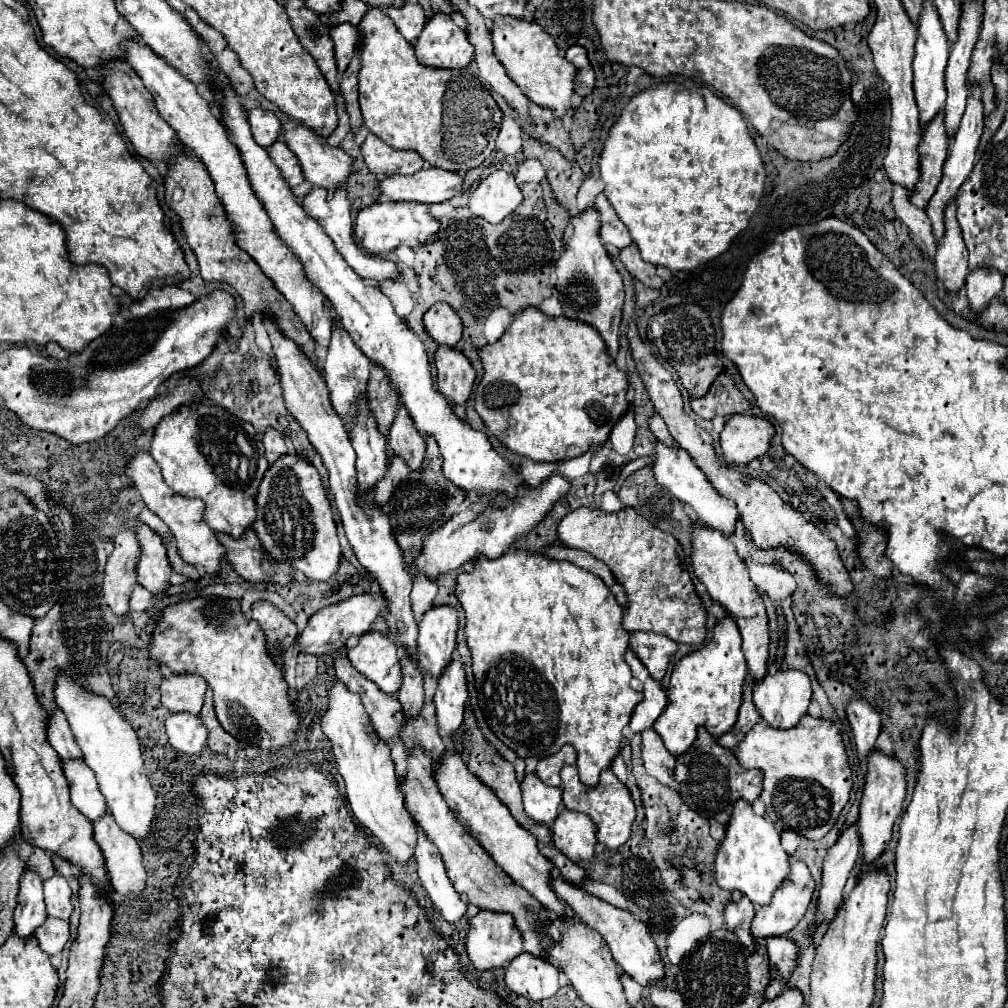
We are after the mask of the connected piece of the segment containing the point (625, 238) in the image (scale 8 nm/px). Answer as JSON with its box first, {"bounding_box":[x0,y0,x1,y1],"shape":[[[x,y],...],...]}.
{"bounding_box":[594,193,632,249],"shape":[[[604,193],[598,195],[598,199],[594,201],[594,207],[600,211],[600,219],[602,219],[602,229],[600,229],[602,241],[610,243],[610,245],[614,245],[618,249],[624,249],[624,247],[632,245],[632,237],[630,237],[626,225],[616,217],[616,211],[606,201]]]}

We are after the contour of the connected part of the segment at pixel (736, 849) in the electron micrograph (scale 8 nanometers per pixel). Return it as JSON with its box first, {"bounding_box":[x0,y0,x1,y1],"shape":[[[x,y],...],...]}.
{"bounding_box":[716,801,790,905],"shape":[[[738,801],[734,805],[726,837],[716,855],[716,881],[726,891],[740,891],[754,905],[768,905],[772,893],[790,875],[790,855],[780,845],[780,833],[764,817],[752,811],[752,805]]]}

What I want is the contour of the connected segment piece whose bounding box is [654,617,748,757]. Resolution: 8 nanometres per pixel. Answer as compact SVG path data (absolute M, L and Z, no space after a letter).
M724 617L714 627L714 639L708 641L708 645L684 655L674 665L668 687L668 707L654 723L664 747L678 757L692 747L698 727L706 727L714 737L728 733L736 723L738 709L742 705L742 685L746 675L748 667L742 653L742 637L736 623L730 617Z

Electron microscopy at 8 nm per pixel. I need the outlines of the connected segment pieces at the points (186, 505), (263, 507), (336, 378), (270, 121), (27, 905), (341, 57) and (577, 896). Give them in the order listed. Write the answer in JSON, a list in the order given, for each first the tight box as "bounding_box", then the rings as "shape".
[{"bounding_box":[126,451,226,575],"shape":[[[140,451],[136,453],[128,467],[126,467],[126,475],[132,479],[134,487],[140,491],[146,507],[156,513],[172,531],[172,535],[176,537],[176,545],[178,545],[178,553],[180,557],[202,569],[204,573],[208,575],[218,575],[220,569],[222,569],[222,563],[226,559],[226,549],[222,547],[222,543],[218,541],[216,533],[206,525],[204,521],[204,503],[200,499],[186,499],[186,497],[180,497],[178,493],[174,493],[166,483],[164,483],[164,477],[160,473],[160,467],[158,463],[152,459],[152,455]]]},{"bounding_box":[254,429,340,581],"shape":[[[268,429],[262,437],[262,443],[266,447],[266,459],[272,467],[266,471],[258,489],[258,517],[254,531],[264,549],[276,561],[292,565],[312,581],[328,581],[338,573],[340,567],[340,543],[322,479],[306,457],[286,455],[288,449],[282,433],[276,429]]]},{"bounding_box":[324,329,370,427],"shape":[[[336,329],[332,335],[332,343],[328,349],[328,357],[324,361],[324,379],[326,379],[326,387],[330,391],[330,401],[334,411],[342,417],[346,427],[352,427],[354,423],[354,403],[366,393],[366,383],[368,383],[368,371],[370,371],[370,361],[368,357],[356,347],[356,343],[352,341],[352,337],[344,331],[344,329]]]},{"bounding_box":[248,109,282,147],"shape":[[[252,109],[252,111],[248,111],[248,121],[250,121],[250,127],[252,127],[254,141],[260,147],[270,147],[282,131],[282,123],[272,111]]]},{"bounding_box":[14,871,46,939],"shape":[[[26,871],[20,881],[18,907],[14,911],[14,923],[16,923],[14,933],[20,939],[28,939],[40,925],[44,925],[44,921],[46,921],[46,909],[42,897],[42,879],[34,871]]]},{"bounding_box":[330,23,360,73],"shape":[[[342,23],[342,25],[336,25],[332,31],[330,31],[330,37],[336,45],[336,63],[338,63],[338,71],[344,73],[354,51],[358,49],[360,45],[360,35],[358,35],[358,29],[348,25],[348,23]]]},{"bounding_box":[552,877,664,987],"shape":[[[560,877],[552,881],[552,887],[554,887],[554,891],[558,893],[558,897],[560,897],[564,903],[570,905],[570,909],[574,911],[574,915],[576,915],[582,923],[586,923],[590,929],[598,931],[598,933],[604,937],[604,941],[608,943],[608,947],[610,947],[610,951],[612,951],[614,961],[620,965],[620,969],[622,969],[628,977],[632,977],[636,983],[640,983],[640,985],[644,985],[644,987],[646,987],[648,983],[658,981],[658,979],[664,977],[664,963],[662,963],[662,959],[660,959],[660,953],[658,953],[658,949],[656,949],[654,939],[650,937],[646,925],[644,925],[642,921],[638,921],[630,911],[622,911],[622,909],[618,909],[618,907],[614,907],[614,905],[610,905],[610,903],[606,903],[606,901],[590,895],[588,891],[578,889],[578,887],[572,885],[572,883],[562,881]]]}]

